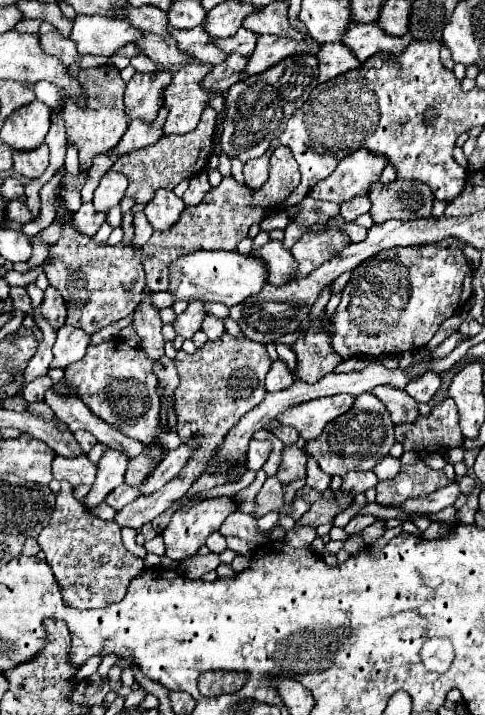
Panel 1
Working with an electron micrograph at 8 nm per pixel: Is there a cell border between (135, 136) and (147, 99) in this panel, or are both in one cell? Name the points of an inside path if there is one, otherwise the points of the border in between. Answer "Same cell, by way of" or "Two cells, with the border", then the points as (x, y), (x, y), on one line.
Two cells, with the border (129, 120), (142, 120), (147, 122), (155, 121), (156, 117), (158, 116), (159, 110), (163, 106)

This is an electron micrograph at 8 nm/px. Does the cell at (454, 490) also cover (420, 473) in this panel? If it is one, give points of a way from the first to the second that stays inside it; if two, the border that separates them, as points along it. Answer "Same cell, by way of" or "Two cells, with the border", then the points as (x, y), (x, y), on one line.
Two cells, with the border (397, 506), (410, 499), (428, 497), (430, 493), (443, 489), (453, 481)

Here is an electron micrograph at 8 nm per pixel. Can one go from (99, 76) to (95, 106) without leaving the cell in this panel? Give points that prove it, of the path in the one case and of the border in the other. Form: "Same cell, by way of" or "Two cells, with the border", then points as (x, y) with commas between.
Same cell, by way of (104, 93)

